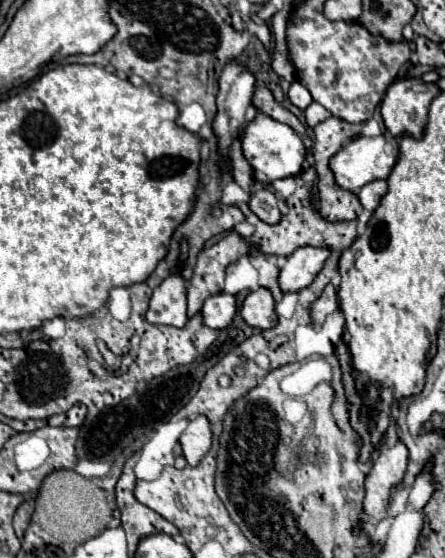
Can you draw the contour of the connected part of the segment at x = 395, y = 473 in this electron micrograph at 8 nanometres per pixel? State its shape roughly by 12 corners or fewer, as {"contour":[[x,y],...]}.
{"contour":[[383,449],[365,479],[363,533],[387,515],[389,495],[403,479],[409,451]]}

